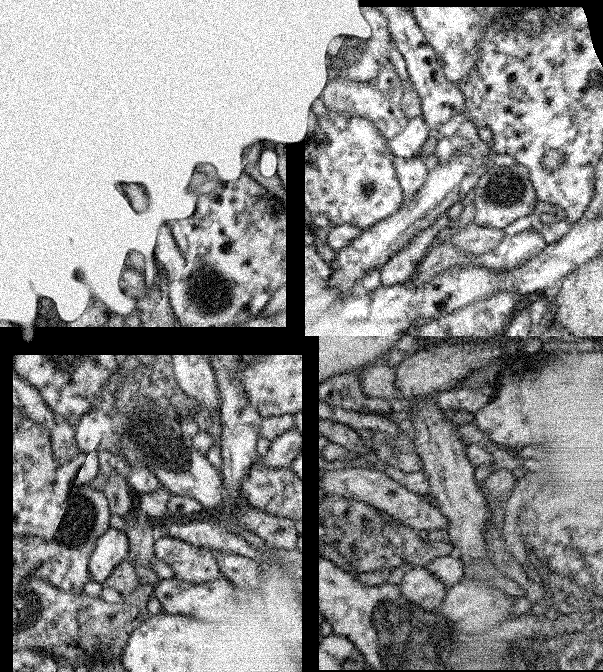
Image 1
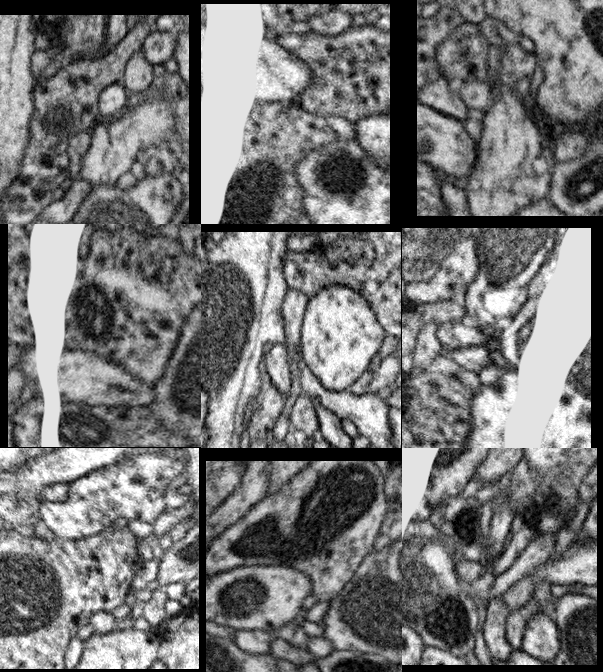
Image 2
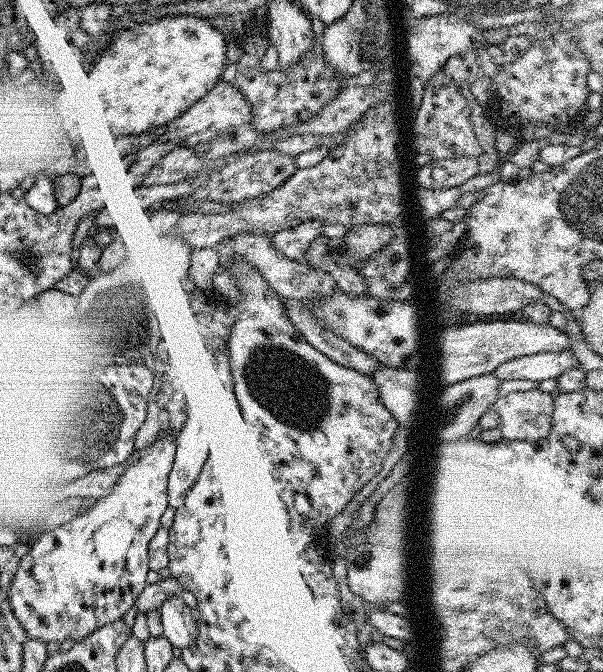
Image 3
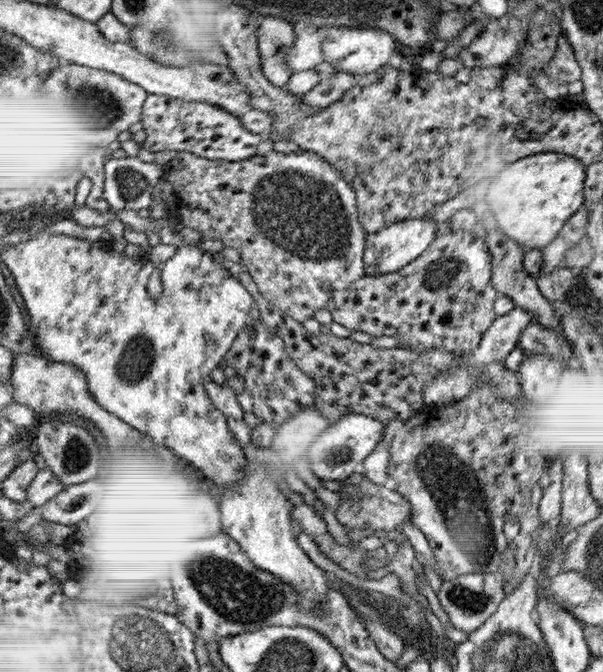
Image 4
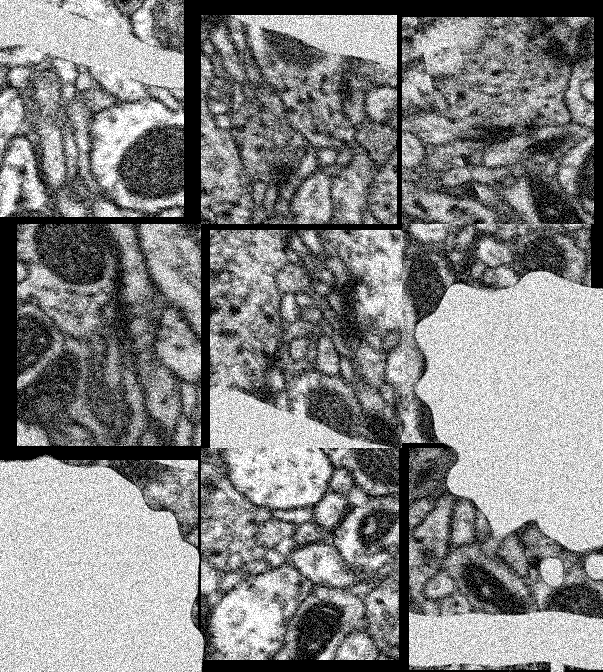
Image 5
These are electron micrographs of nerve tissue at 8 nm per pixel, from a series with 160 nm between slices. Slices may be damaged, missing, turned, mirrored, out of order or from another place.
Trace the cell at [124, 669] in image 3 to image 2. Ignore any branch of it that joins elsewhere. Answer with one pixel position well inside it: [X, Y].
[494, 633]

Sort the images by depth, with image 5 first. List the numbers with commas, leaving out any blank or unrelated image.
5, 4, 2, 3, 1

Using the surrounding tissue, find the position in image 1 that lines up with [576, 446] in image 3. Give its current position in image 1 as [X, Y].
[539, 152]

